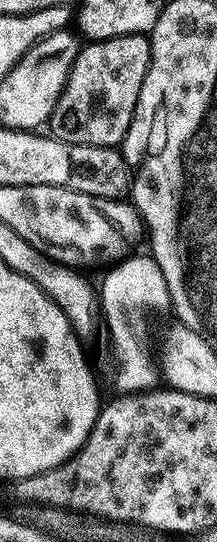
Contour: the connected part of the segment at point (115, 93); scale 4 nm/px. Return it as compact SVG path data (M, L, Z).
M116 35L114 39L98 39L87 45L73 62L73 71L49 116L48 126L63 142L116 148L133 127L139 89L143 89L149 68L149 39L145 35Z

